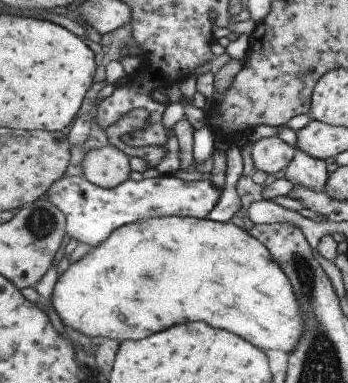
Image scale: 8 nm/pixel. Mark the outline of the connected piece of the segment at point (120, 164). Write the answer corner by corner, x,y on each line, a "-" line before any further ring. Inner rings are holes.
113,146
90,149
82,159
82,177
100,188
114,188
129,177
129,158

